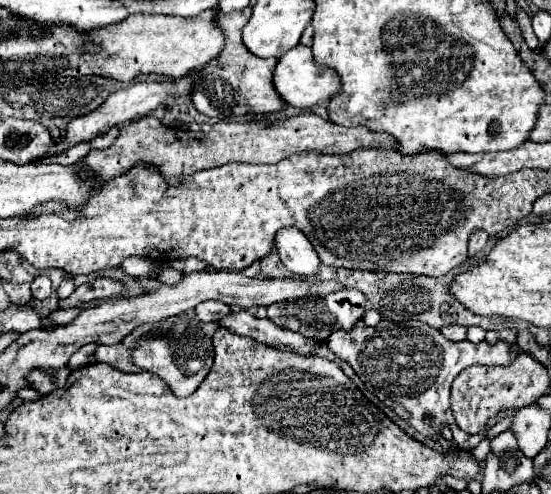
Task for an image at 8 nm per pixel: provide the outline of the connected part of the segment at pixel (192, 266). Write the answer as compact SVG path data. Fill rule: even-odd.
M187 257L187 259L175 259L175 261L169 261L169 265L173 269L179 269L183 273L193 273L193 271L203 271L207 269L207 265L195 257Z

